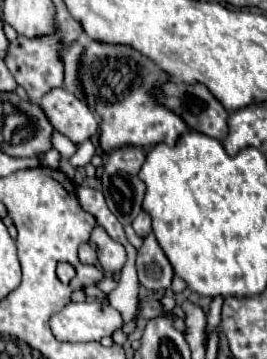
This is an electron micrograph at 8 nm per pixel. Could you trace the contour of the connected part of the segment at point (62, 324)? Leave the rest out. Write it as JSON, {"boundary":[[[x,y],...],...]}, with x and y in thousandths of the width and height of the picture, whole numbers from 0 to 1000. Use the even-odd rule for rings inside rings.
{"boundary":[[[371,838],[258,844],[184,889],[206,944],[236,955],[371,950],[461,905],[453,872]]]}

